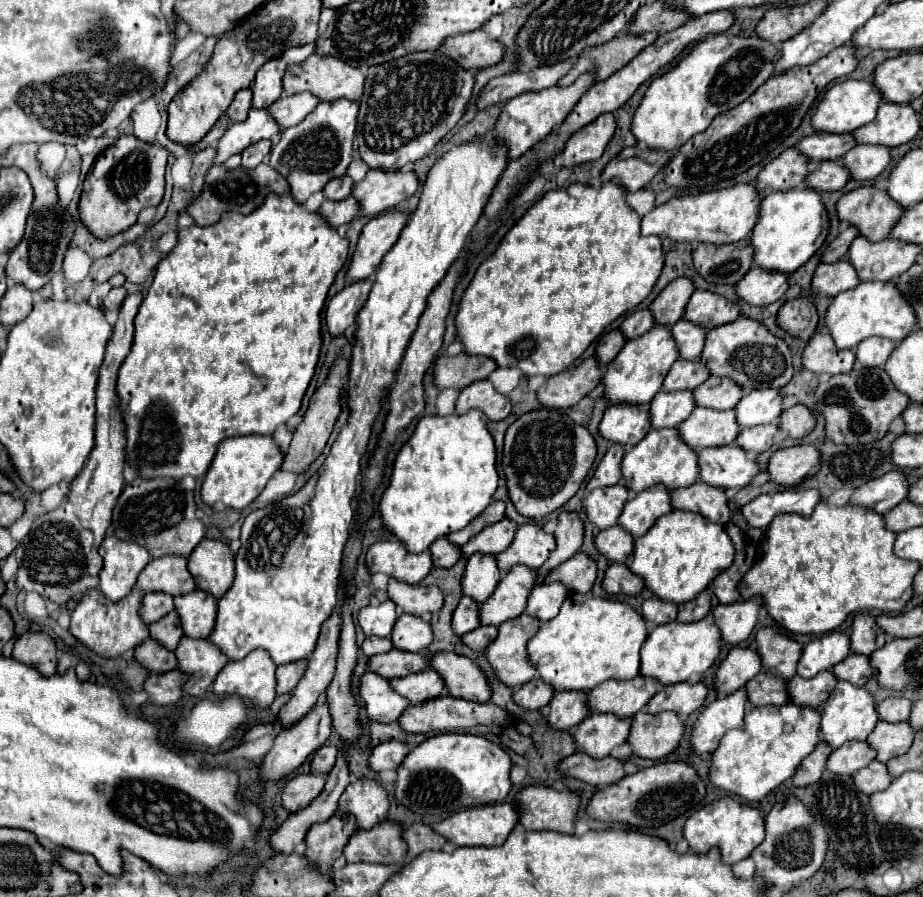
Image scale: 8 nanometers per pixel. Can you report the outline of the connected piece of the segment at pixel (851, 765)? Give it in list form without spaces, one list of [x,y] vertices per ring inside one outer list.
[[[852,742],[836,748],[826,762],[826,770],[840,776],[852,776],[874,760],[876,752],[866,742]]]

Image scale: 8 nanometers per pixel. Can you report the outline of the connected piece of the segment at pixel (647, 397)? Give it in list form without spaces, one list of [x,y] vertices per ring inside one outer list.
[[[652,326],[644,336],[628,340],[624,348],[618,352],[618,356],[606,366],[606,372],[602,376],[602,386],[604,386],[604,398],[608,406],[614,404],[634,404],[634,406],[644,406],[648,404],[658,392],[664,382],[666,372],[670,366],[676,362],[678,352],[676,344],[672,340],[670,328],[666,326]]]

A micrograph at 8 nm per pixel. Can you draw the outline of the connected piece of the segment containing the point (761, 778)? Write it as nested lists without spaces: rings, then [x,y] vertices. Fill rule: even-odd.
[[[796,704],[760,706],[744,716],[742,730],[728,730],[720,746],[712,752],[708,778],[712,786],[748,802],[760,802],[776,786],[788,780],[796,766],[818,744],[820,714],[814,708],[800,708]]]

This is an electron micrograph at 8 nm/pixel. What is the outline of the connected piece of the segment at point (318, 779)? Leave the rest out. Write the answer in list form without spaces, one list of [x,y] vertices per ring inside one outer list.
[[[298,774],[290,778],[282,792],[282,806],[294,814],[306,808],[324,788],[326,778],[320,774]]]

